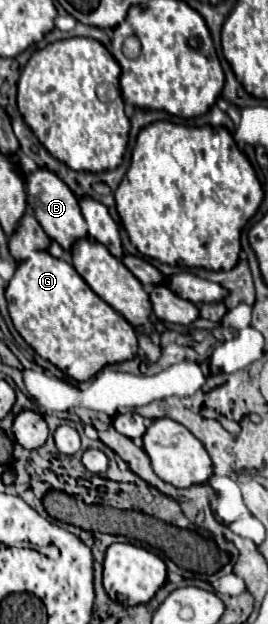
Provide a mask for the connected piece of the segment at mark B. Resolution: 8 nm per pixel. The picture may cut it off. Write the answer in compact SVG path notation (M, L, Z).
M38 168L36 172L30 172L26 176L26 190L28 190L28 204L32 204L32 208L36 210L36 220L40 222L44 232L52 240L56 240L66 252L70 252L78 240L88 238L88 228L80 212L78 198L54 172L50 172L48 168Z

